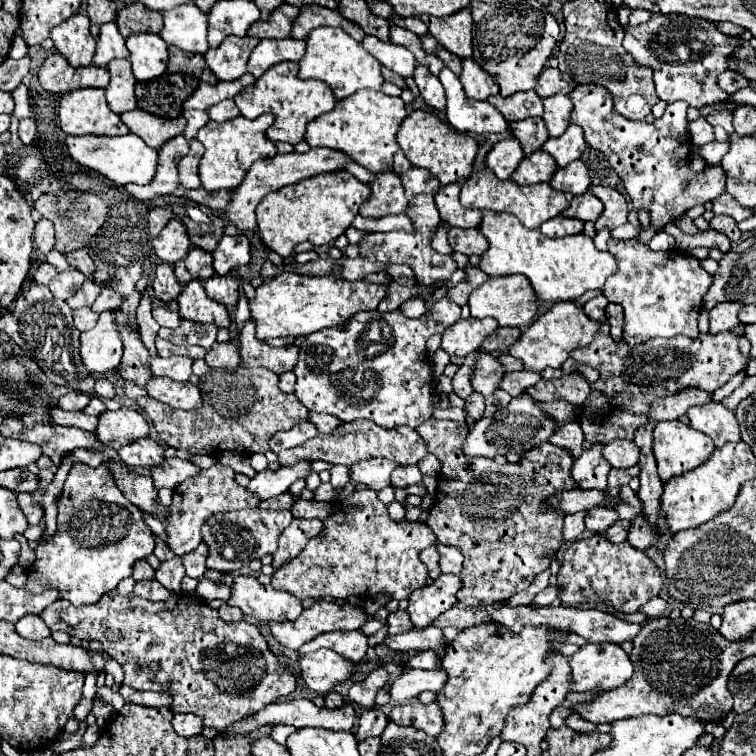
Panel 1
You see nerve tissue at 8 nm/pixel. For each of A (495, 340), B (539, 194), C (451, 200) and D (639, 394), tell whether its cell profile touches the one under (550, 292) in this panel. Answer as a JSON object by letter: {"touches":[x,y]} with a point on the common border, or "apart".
{"A":"apart","B":{"touches":[513,216]},"C":{"touches":[481,219]},"D":"apart"}

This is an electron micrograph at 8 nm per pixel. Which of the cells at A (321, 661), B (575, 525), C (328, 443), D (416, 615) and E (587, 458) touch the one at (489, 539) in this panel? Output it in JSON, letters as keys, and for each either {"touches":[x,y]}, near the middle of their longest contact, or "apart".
{"A":"apart","B":{"touches":[562,535]},"C":{"touches":[423,440]},"D":{"touches":[459,589]},"E":{"touches":[571,475]}}

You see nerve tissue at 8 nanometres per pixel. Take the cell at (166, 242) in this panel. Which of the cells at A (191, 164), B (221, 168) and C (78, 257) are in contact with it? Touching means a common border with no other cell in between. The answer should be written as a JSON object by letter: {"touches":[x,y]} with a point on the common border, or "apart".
{"A":"apart","B":"apart","C":"apart"}

